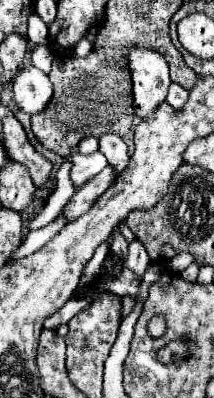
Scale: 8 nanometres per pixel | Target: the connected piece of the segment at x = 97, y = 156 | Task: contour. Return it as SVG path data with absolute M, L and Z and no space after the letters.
M74 151L70 159L72 159L70 177L76 187L80 187L80 183L86 183L88 179L92 179L96 173L100 173L106 167L106 157L100 151L96 151L92 155L82 155L82 153Z

